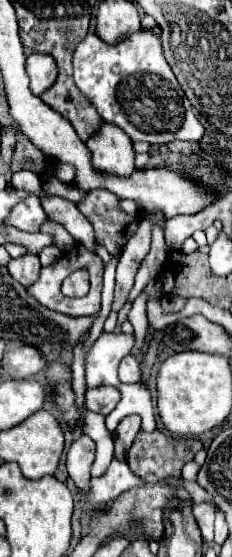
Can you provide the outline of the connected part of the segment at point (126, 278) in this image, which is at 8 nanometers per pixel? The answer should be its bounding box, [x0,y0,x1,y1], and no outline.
[112,218,152,312]

